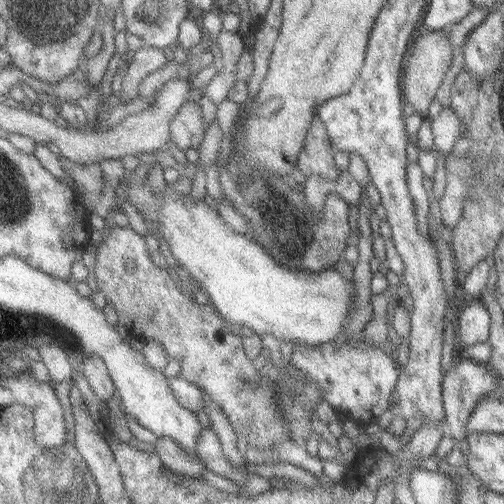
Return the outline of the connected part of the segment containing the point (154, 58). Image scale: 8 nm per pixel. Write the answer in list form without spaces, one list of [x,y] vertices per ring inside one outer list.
[[[142,44],[134,51],[133,57],[127,61],[127,66],[120,84],[120,100],[122,104],[128,103],[138,97],[138,84],[150,72],[157,70],[167,62],[163,51]]]

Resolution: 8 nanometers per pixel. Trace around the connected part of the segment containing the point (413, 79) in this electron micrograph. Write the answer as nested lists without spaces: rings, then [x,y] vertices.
[[[445,30],[436,32],[422,32],[413,40],[409,48],[407,62],[401,64],[401,98],[421,117],[427,115],[427,106],[434,100],[435,91],[443,80],[445,71],[450,65],[450,48],[445,37]]]

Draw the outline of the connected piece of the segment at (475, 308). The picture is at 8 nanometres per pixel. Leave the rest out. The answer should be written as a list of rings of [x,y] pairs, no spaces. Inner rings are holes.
[[[472,300],[463,310],[457,312],[455,321],[457,348],[485,342],[488,339],[490,318],[478,300]]]

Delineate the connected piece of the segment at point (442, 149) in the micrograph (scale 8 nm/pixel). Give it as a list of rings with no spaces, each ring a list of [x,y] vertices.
[[[442,107],[437,116],[430,121],[433,136],[432,151],[442,157],[449,153],[456,143],[460,130],[462,130],[462,122],[449,107]]]

